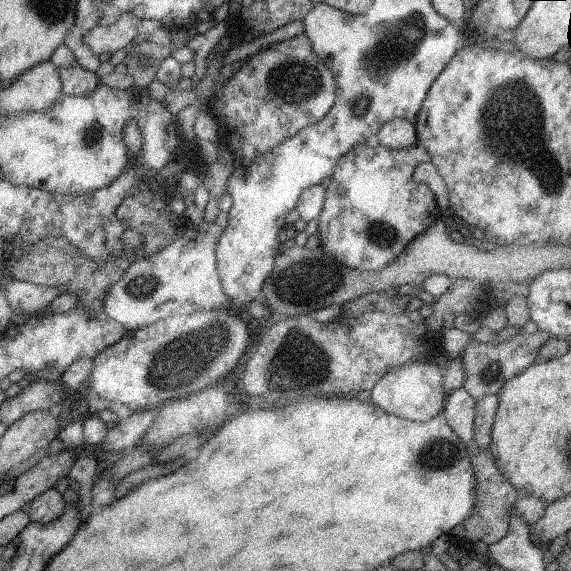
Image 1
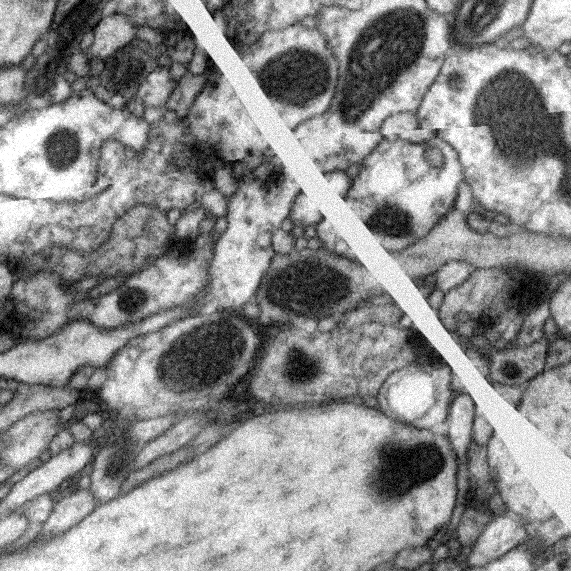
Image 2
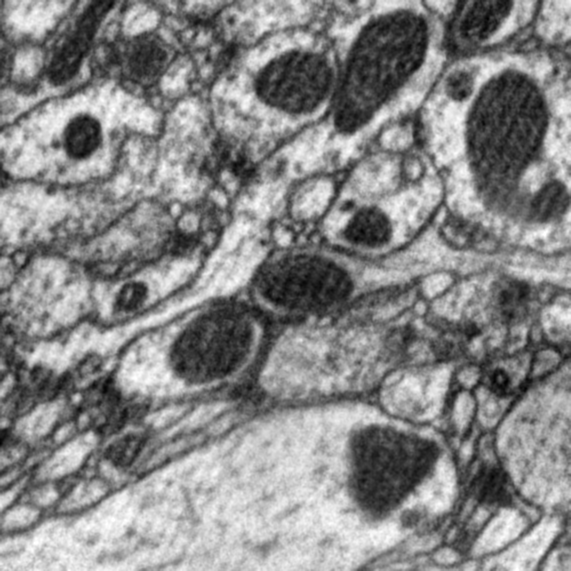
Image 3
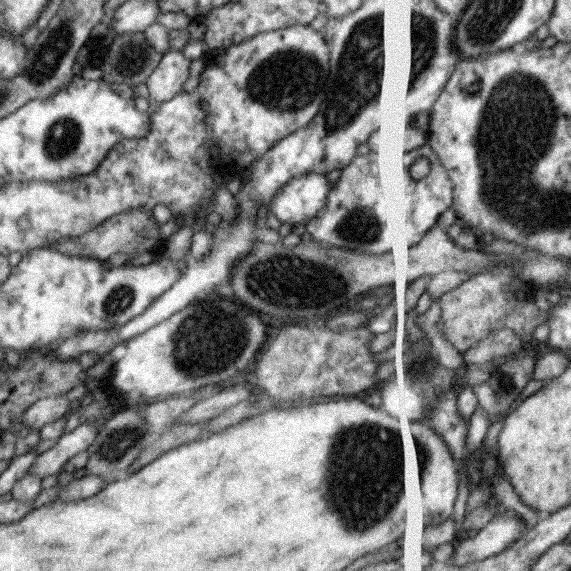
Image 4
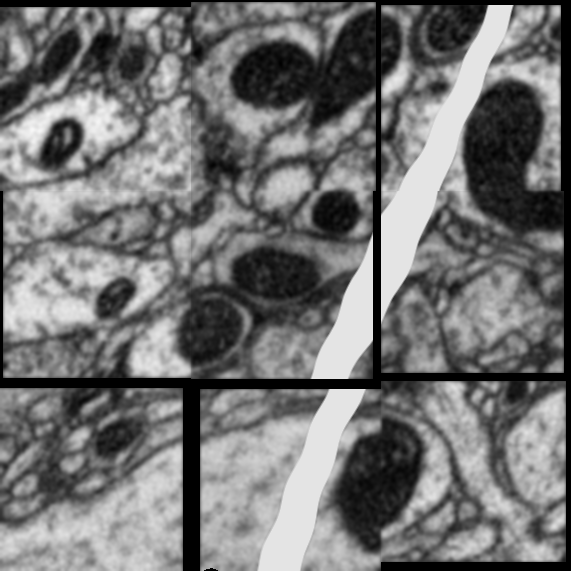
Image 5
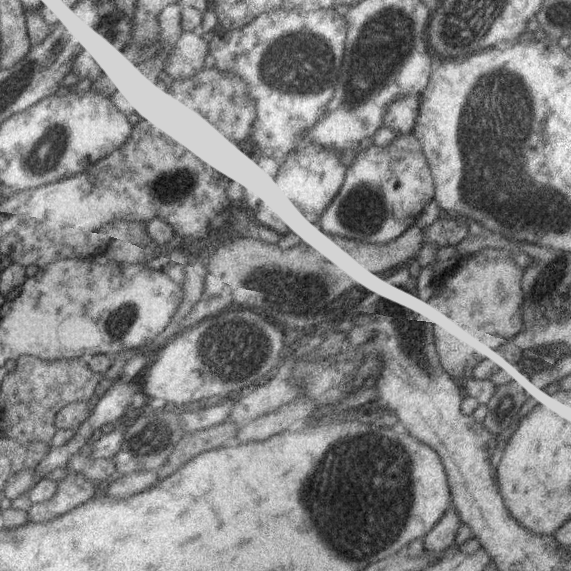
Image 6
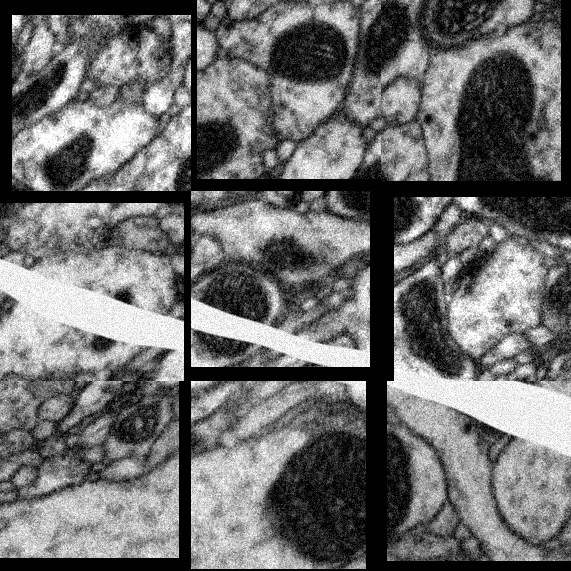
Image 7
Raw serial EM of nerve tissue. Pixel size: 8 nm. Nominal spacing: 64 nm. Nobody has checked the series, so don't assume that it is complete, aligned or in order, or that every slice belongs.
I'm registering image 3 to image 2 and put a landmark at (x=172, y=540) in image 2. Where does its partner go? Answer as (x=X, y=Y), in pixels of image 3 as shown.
(x=177, y=531)

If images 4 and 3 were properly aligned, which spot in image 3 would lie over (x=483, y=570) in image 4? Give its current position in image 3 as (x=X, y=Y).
(x=480, y=570)

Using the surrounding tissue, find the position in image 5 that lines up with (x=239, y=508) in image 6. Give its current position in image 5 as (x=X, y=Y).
(x=220, y=499)

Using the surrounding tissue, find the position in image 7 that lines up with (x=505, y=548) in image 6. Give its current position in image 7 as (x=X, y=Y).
(x=501, y=549)

